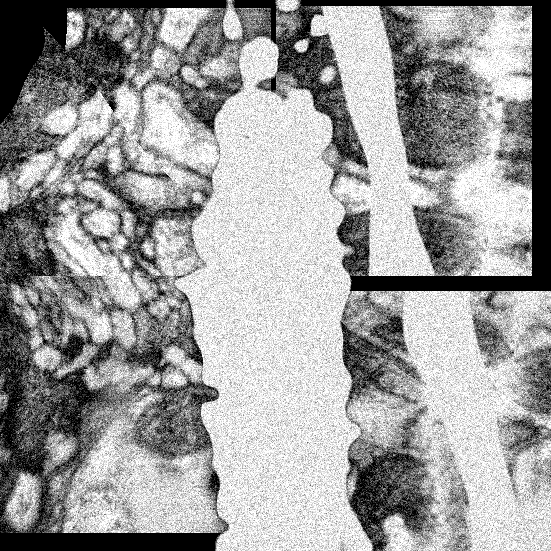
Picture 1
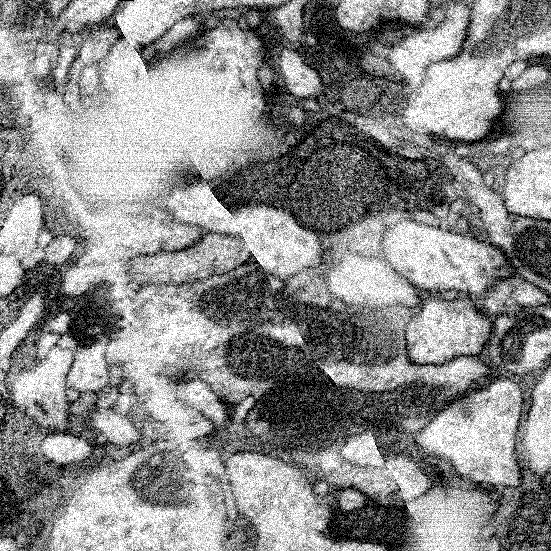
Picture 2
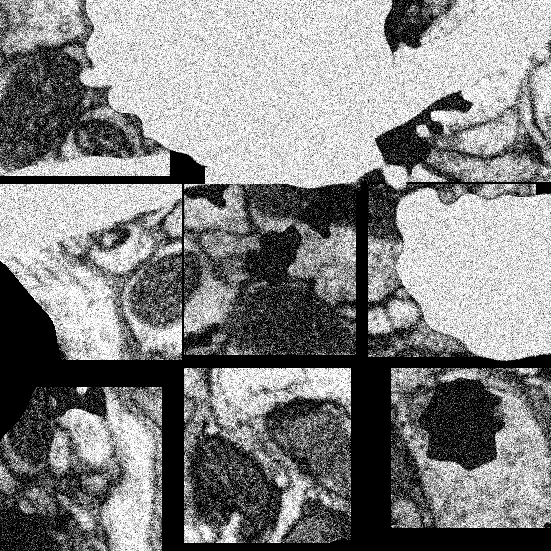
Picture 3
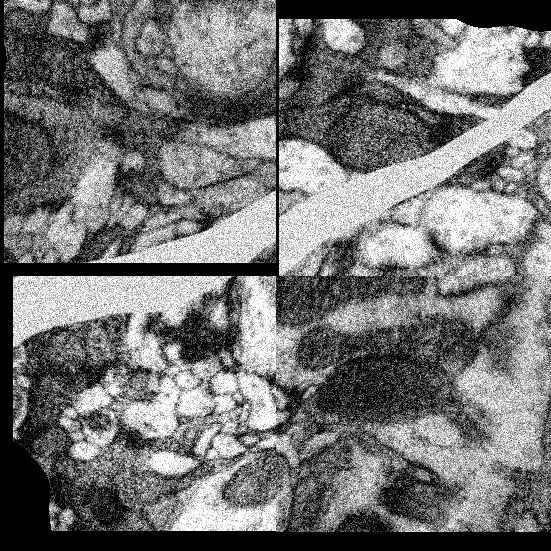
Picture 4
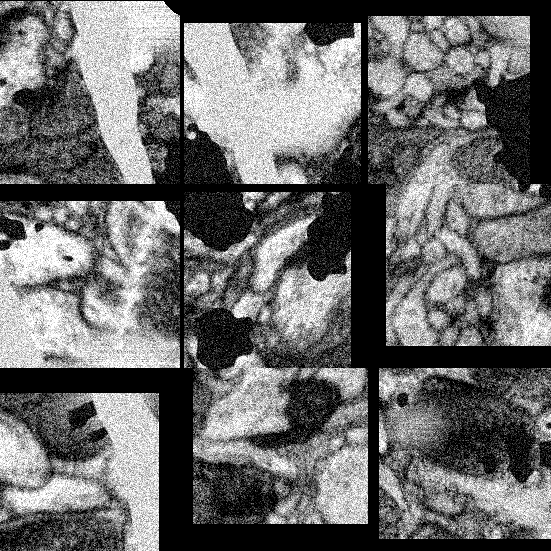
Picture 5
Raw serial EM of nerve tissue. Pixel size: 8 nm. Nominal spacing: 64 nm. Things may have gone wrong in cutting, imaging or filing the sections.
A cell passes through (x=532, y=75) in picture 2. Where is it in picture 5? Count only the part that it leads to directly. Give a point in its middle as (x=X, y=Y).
(x=339, y=370)

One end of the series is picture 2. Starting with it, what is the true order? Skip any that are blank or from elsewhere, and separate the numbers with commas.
2, 4, 5, 1, 3

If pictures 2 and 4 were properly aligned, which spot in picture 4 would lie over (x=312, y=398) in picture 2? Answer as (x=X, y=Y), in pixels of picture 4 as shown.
(x=375, y=374)

